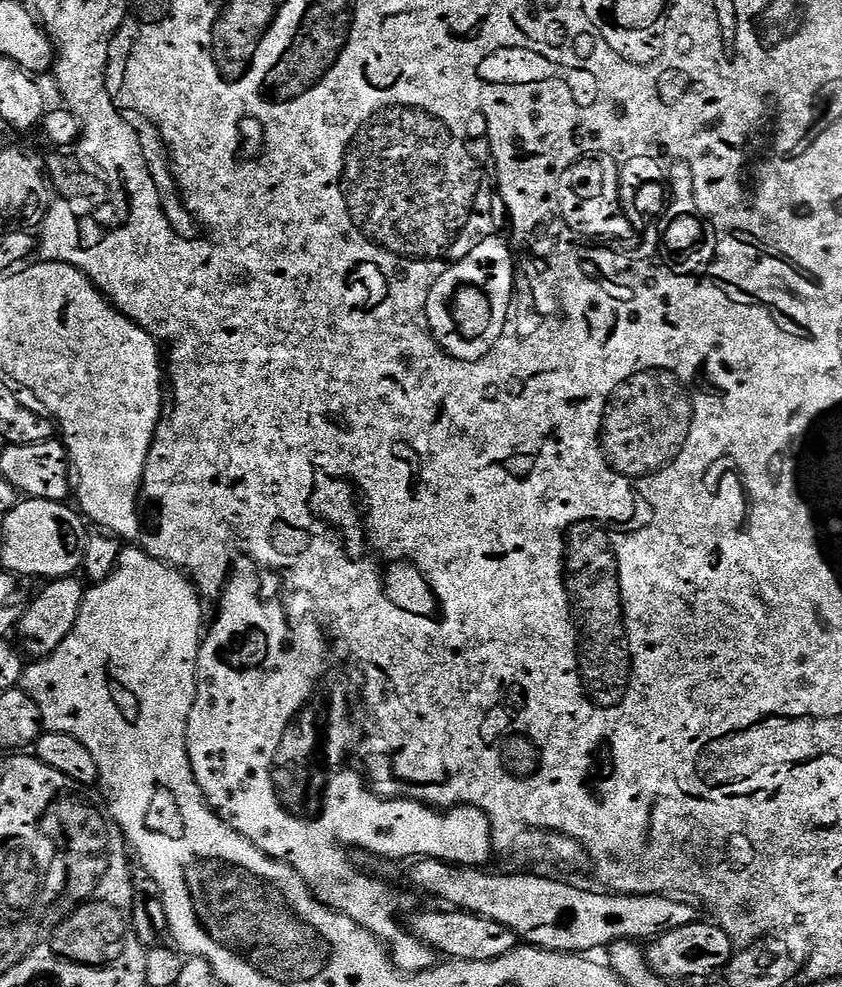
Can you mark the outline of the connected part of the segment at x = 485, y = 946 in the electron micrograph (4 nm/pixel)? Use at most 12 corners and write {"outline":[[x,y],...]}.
{"outline":[[420,912],[410,931],[448,960],[493,960],[518,938],[473,912]]}

